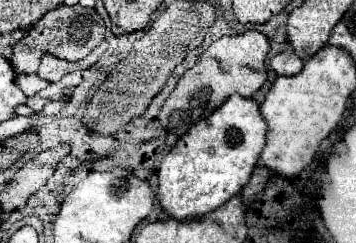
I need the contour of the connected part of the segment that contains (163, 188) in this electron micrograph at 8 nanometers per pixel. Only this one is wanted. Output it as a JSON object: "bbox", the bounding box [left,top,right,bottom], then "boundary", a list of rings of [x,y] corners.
{"bbox":[158,95,266,219],"boundary":[[[232,95],[228,101],[214,111],[210,117],[198,121],[190,127],[190,133],[186,133],[172,151],[162,159],[158,169],[158,201],[160,207],[176,219],[200,219],[212,211],[216,211],[220,205],[224,205],[228,199],[240,193],[240,189],[248,183],[254,165],[258,163],[258,157],[266,143],[266,123],[260,115],[260,107],[254,99]]]}

